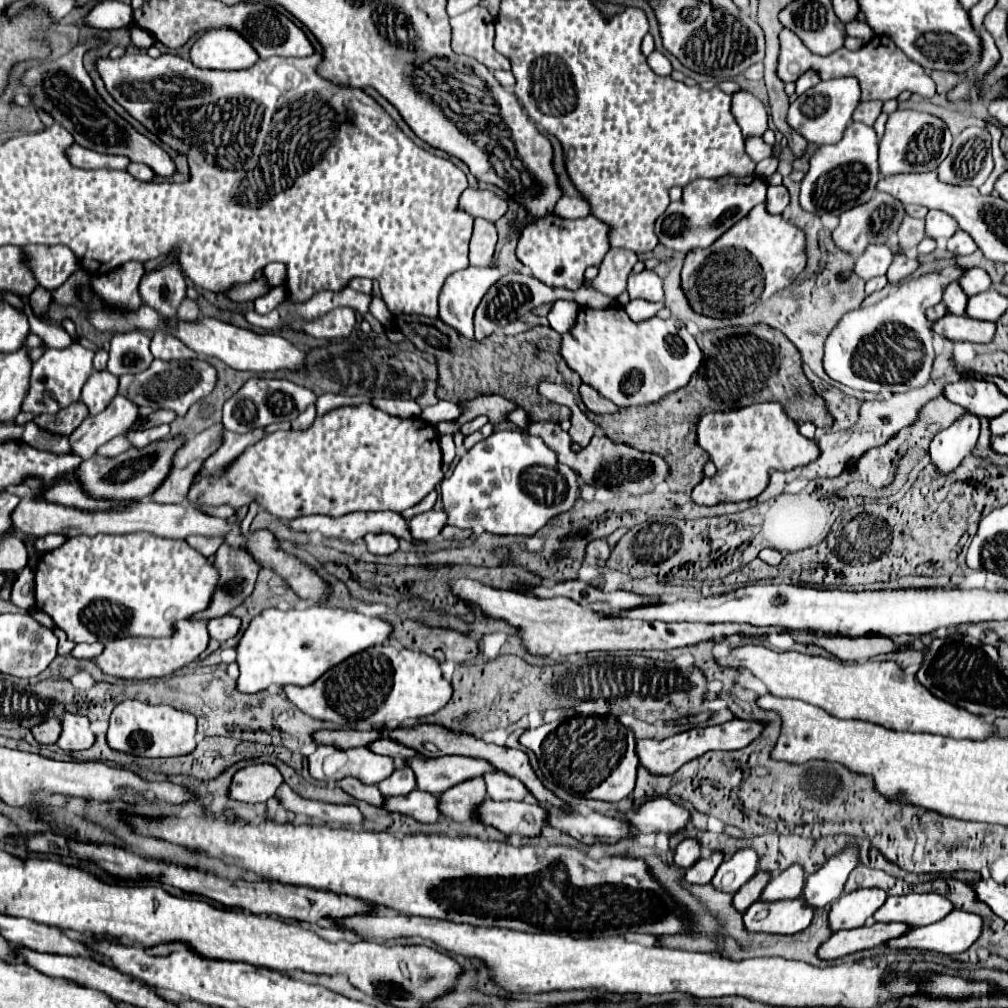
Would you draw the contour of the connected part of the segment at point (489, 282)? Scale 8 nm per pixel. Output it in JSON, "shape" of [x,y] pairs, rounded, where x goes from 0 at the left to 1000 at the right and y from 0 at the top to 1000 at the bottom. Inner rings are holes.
{"shape":[[[471,266],[449,270],[436,292],[436,315],[455,331],[469,335],[469,310],[477,296],[497,276],[493,266]]]}

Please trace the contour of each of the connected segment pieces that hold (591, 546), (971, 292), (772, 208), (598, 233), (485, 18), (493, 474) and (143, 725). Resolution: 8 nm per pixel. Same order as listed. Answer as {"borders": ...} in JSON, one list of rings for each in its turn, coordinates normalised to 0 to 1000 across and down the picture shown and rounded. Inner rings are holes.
{"borders":[[[[586,536],[584,540],[582,540],[582,554],[586,554],[586,556],[600,556],[602,552],[604,552],[604,548],[606,548],[606,544],[602,542],[602,538],[600,536]]],[[[961,266],[951,278],[951,282],[959,294],[967,294],[983,286],[983,274],[975,266]]],[[[763,185],[761,188],[761,208],[767,212],[777,212],[777,208],[783,202],[783,190],[781,187],[775,185]]],[[[547,212],[541,216],[533,216],[529,222],[517,228],[517,236],[513,242],[513,256],[539,282],[547,286],[572,288],[578,282],[580,266],[594,264],[600,250],[604,248],[602,230],[606,230],[606,226],[602,226],[602,222],[596,222],[596,218],[590,218],[590,214],[561,218],[553,212]]],[[[471,6],[451,18],[447,18],[449,42],[447,48],[453,54],[465,56],[481,63],[487,71],[507,69],[501,56],[493,54],[489,48],[489,16],[479,6]]],[[[515,427],[489,429],[485,435],[473,438],[467,446],[463,446],[463,450],[455,454],[453,462],[449,464],[449,470],[438,478],[439,504],[445,512],[443,520],[453,524],[477,524],[489,530],[521,530],[521,532],[533,528],[551,510],[563,508],[568,502],[570,494],[574,492],[572,486],[574,486],[572,470],[564,462],[555,460],[551,448],[545,446],[535,433],[527,433]]],[[[124,694],[110,708],[106,738],[112,744],[126,746],[132,750],[168,752],[168,750],[182,750],[191,746],[195,738],[193,726],[195,726],[195,712],[188,706],[170,700],[148,700],[138,694]]]]}

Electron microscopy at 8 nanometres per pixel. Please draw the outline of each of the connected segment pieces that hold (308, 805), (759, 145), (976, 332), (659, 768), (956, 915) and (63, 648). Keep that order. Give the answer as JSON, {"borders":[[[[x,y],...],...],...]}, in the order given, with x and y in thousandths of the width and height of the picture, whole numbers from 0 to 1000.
{"borders":[[[[281,778],[275,786],[279,798],[283,804],[289,804],[293,808],[305,810],[311,815],[324,817],[324,819],[348,819],[348,821],[358,821],[360,817],[360,808],[356,806],[354,800],[350,798],[324,798],[324,796],[313,796],[313,794],[303,794],[297,792],[285,778]]],[[[743,135],[741,141],[739,141],[739,147],[741,147],[741,153],[743,153],[749,161],[755,161],[757,157],[767,155],[767,145],[761,143],[755,135]]],[[[941,310],[926,321],[926,327],[941,337],[983,339],[987,333],[987,319],[963,317],[961,313],[947,313]]],[[[725,714],[713,720],[701,720],[701,722],[688,722],[676,728],[670,728],[662,734],[632,734],[632,750],[636,754],[636,760],[642,762],[650,770],[662,770],[672,766],[678,758],[682,758],[688,752],[693,752],[695,748],[703,744],[733,744],[741,738],[745,738],[753,726],[757,724],[757,718],[751,714]]],[[[945,903],[928,917],[902,921],[900,927],[882,933],[880,938],[888,942],[906,940],[906,942],[932,944],[943,948],[943,946],[957,944],[971,931],[971,927],[973,927],[971,909],[957,903]]],[[[55,622],[53,626],[58,633],[57,649],[58,650],[69,649],[71,644],[74,642],[74,638],[68,636],[64,627],[63,627],[63,625],[61,625],[60,623]]]]}

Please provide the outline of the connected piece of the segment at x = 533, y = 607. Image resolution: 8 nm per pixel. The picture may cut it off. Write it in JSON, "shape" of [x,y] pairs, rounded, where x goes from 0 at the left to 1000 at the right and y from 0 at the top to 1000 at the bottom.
{"shape":[[[455,573],[447,577],[451,591],[465,599],[473,599],[483,611],[499,613],[511,623],[517,623],[521,643],[527,649],[564,651],[586,645],[666,645],[676,641],[689,641],[701,635],[717,635],[723,631],[769,631],[785,629],[781,623],[749,623],[745,619],[686,619],[686,617],[638,617],[622,615],[620,611],[604,611],[578,603],[564,593],[533,593],[511,585],[493,585],[473,575]]]}

